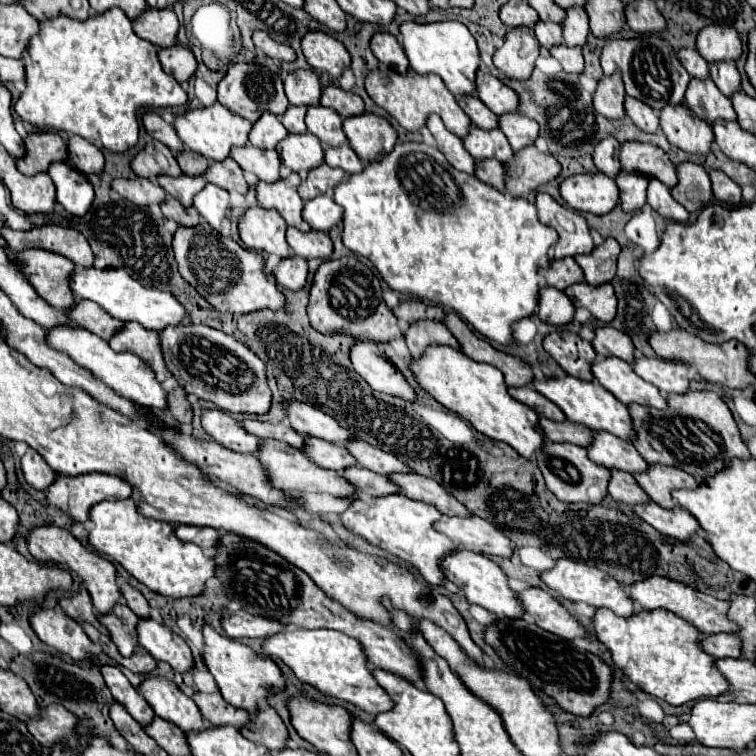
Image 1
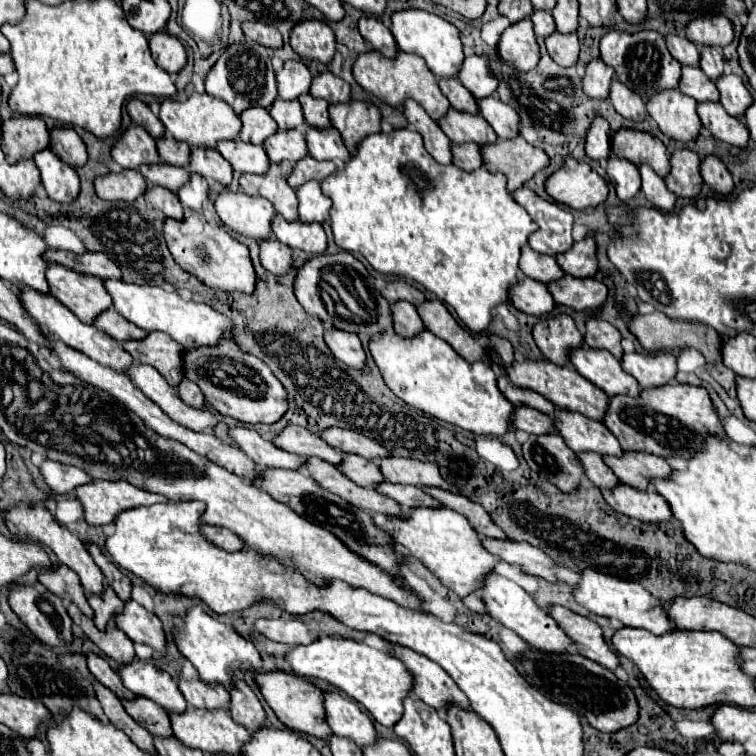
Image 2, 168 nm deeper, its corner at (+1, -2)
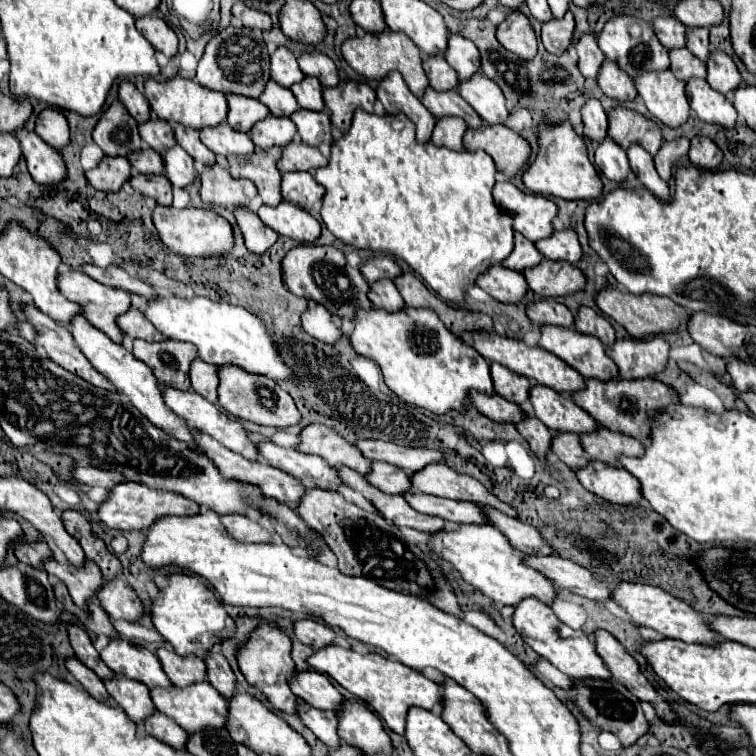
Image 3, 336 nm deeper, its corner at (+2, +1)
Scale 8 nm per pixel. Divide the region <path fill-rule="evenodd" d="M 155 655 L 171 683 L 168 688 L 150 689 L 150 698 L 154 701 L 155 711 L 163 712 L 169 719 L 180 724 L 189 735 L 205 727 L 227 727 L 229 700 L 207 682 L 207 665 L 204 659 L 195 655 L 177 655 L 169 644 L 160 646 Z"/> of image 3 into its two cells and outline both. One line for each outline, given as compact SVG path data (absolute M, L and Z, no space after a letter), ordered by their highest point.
M171 645L160 646L155 652L171 685L184 688L207 680L207 665L195 655L177 655Z
M207 680L184 688L174 685L170 685L168 688L151 688L150 698L154 701L155 711L163 712L169 719L180 724L189 735L203 730L205 727L227 727L229 700L224 698Z

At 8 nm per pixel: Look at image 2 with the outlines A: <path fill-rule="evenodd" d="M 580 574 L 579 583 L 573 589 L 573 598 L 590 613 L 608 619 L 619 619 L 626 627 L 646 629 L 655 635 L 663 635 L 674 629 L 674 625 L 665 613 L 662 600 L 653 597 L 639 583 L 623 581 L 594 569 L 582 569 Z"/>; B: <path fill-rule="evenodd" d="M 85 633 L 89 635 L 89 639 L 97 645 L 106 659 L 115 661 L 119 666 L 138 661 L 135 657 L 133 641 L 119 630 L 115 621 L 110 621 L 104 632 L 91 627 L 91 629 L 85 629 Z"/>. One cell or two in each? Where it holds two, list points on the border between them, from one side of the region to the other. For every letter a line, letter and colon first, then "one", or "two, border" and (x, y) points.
A: one
B: one

